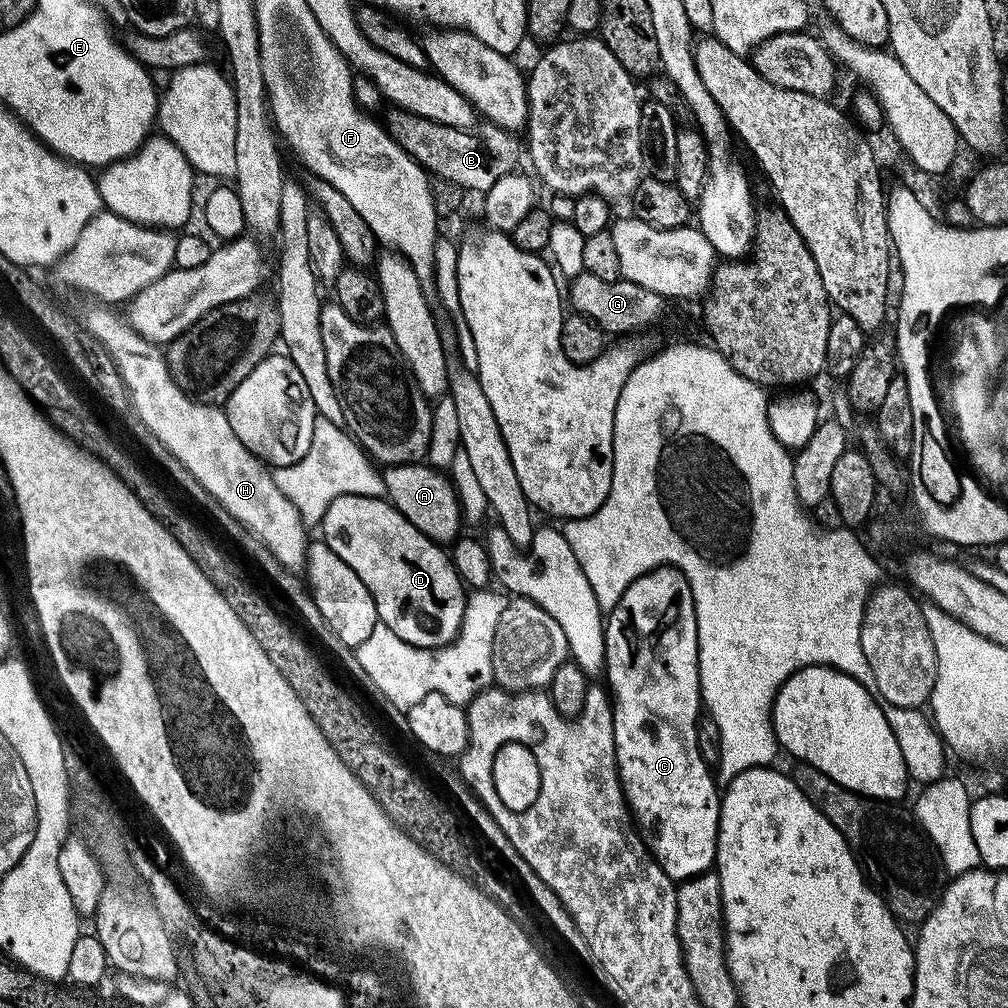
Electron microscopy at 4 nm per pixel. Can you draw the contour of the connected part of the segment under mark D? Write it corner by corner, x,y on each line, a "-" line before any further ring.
339,496
330,502
322,521
325,544
362,578
374,598
376,619
406,643
418,648
446,647
459,634
466,610
466,585
456,573
452,557
439,543
422,534
387,499
378,496

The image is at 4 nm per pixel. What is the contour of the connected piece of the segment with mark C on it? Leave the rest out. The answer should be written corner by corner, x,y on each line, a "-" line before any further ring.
665,566
663,568
655,568
646,574
642,574
634,582
630,582
630,586
626,586
626,594
622,594
622,598
618,598
618,606
614,606
614,610
607,613
606,623
604,626
604,662
606,665
606,677
608,676
607,687
610,689
610,699
612,701
612,713
614,714
614,746
616,747
616,768
620,772
620,783
624,785
624,798
628,801
629,809
634,817
634,823
644,838
644,843
648,845
649,852
652,857
660,863
662,870
674,882
683,882
686,880
693,880
696,876
703,876
705,872
709,871
716,862
716,843
718,842
718,822
720,821
720,798
722,795
721,789
716,789
718,785
717,777
708,769
708,764
704,761
704,756
700,753
700,712
702,716
702,701
700,698
700,667
698,666
698,622
696,621
694,610
694,598
690,590
690,582
686,582
686,578
677,568

